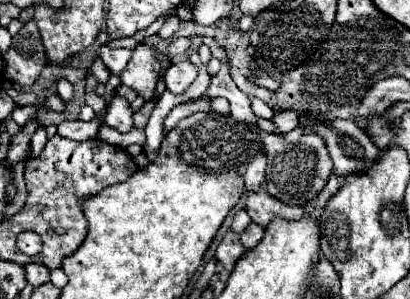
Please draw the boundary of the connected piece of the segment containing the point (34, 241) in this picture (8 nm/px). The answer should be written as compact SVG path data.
M21 236L17 242L19 242L17 244L19 250L23 254L29 254L29 256L35 256L39 252L39 248L41 248L41 238L39 236Z

